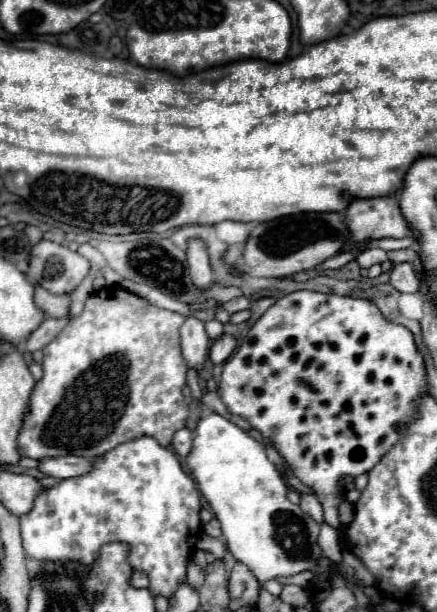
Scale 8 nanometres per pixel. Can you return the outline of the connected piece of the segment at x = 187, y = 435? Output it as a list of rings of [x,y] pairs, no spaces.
[[[181,429],[179,433],[175,433],[171,447],[179,457],[187,457],[191,453],[191,443],[193,443],[193,433],[189,429]]]

